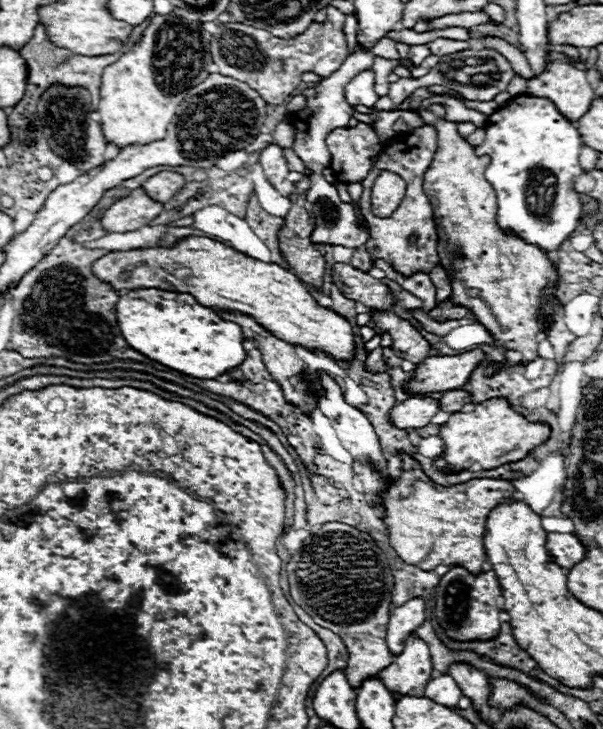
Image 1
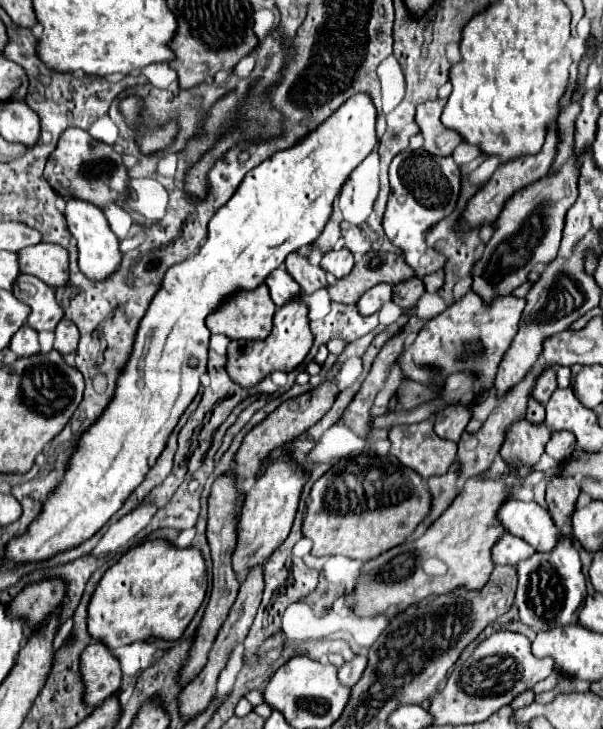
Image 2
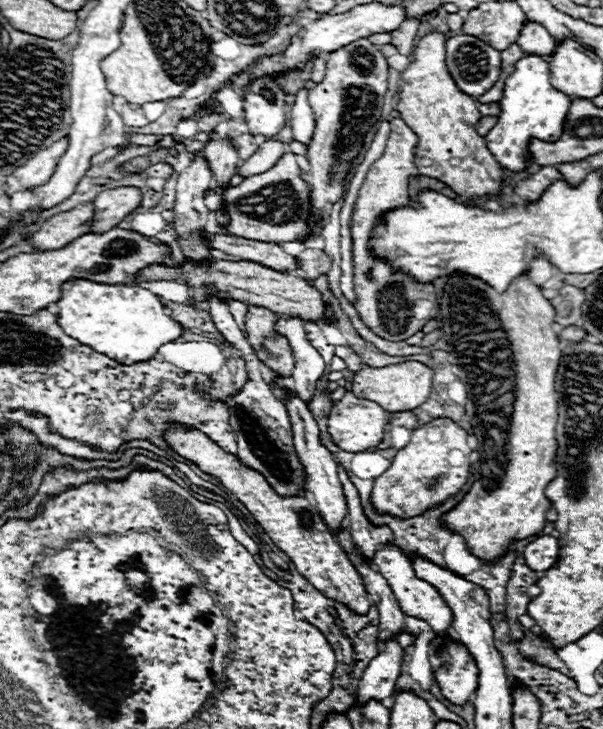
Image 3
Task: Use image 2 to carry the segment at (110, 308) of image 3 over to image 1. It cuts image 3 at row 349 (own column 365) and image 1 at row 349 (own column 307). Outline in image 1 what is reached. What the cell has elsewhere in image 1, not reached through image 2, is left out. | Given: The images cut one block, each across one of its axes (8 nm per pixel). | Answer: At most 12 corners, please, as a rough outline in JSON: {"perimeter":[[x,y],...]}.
{"perimeter":[[128,290],[124,340],[210,380],[246,360],[240,326],[190,294]]}

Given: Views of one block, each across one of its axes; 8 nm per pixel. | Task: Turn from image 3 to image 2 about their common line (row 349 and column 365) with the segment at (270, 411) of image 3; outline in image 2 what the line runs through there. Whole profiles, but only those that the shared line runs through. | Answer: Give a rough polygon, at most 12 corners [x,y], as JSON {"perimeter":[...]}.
{"perimeter":[[342,222],[346,248],[354,256],[370,250],[370,240],[350,222]]}

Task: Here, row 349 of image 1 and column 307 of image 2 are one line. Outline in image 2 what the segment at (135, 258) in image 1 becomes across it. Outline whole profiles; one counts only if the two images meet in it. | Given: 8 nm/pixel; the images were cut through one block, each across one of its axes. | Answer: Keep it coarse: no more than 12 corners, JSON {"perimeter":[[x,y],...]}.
{"perimeter":[[304,296],[276,310],[268,338],[230,340],[226,370],[254,386],[308,356]]}

